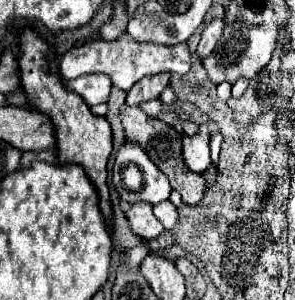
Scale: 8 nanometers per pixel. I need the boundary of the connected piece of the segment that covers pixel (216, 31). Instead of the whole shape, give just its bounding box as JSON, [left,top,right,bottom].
[196,19,224,59]

